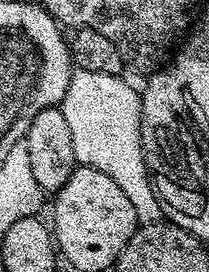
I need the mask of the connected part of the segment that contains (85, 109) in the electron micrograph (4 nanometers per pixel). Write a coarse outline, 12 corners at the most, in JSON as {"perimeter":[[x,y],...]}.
{"perimeter":[[75,68],[61,106],[78,165],[139,222],[163,220],[142,154],[142,99]]}

